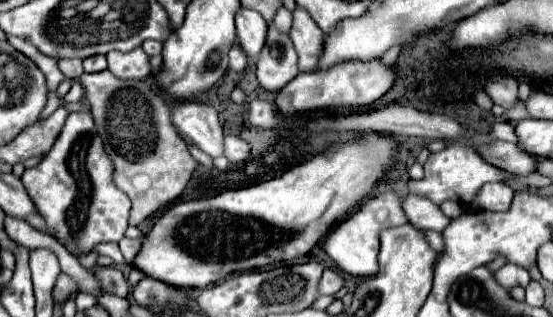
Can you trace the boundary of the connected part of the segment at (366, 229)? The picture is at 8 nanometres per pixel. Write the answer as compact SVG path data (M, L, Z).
M386 189L376 197L368 199L358 211L354 211L346 221L342 221L334 231L330 231L330 235L324 241L324 251L344 273L356 277L374 277L378 273L378 251L380 251L378 233L384 227L396 227L406 221L408 219L402 211L400 199L390 189Z

